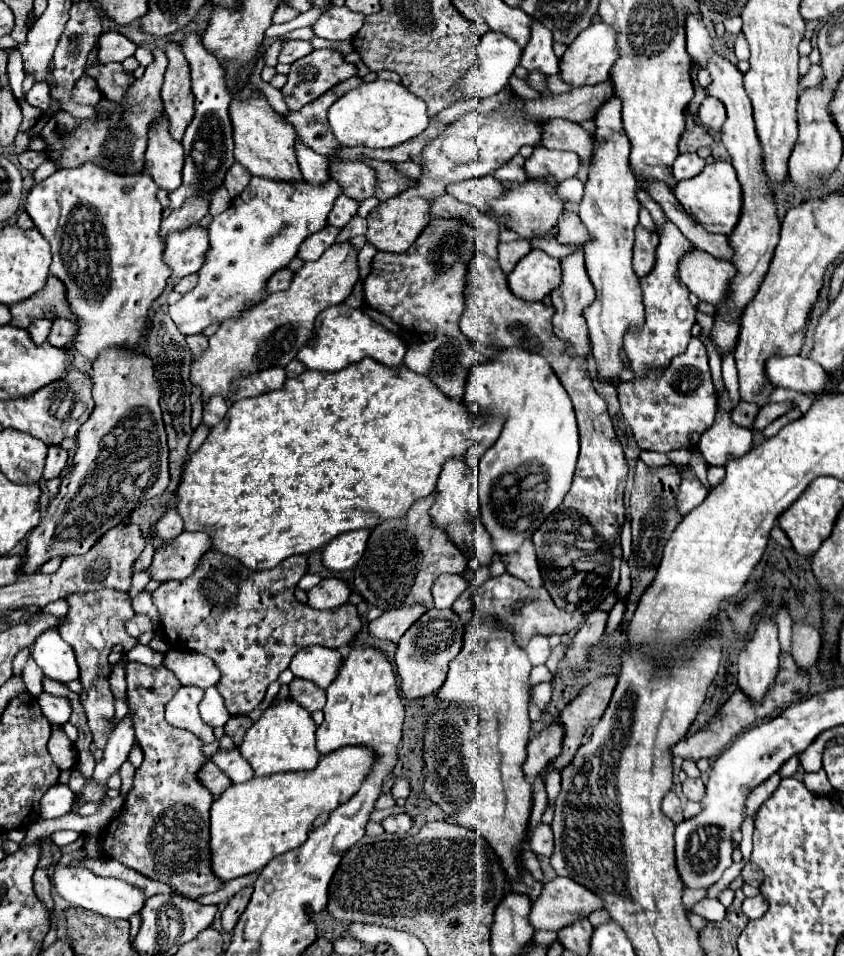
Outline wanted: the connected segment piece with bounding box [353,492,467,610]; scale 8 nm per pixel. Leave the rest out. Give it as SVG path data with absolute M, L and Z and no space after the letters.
M437 492L417 500L403 518L385 520L371 530L367 552L353 570L355 590L373 606L393 610L409 604L433 608L431 586L439 574L461 574L467 568L463 552L451 542L447 532L431 522L429 508L435 504Z

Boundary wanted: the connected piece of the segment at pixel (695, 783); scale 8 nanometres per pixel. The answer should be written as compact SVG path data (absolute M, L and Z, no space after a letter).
M687 778L683 782L683 794L693 800L693 802L699 802L705 794L705 786L703 786L703 780L701 778Z

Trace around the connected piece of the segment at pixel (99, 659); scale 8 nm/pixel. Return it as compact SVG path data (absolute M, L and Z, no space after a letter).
M117 590L71 594L65 600L69 604L69 612L65 620L59 624L59 634L75 650L77 664L79 664L79 680L83 682L81 704L87 714L89 730L93 734L93 744L101 744L99 748L103 750L107 746L107 736L115 728L113 726L115 708L113 708L113 696L108 683L112 670L110 663L107 662L107 656L116 644L121 644L125 653L137 645L137 639L125 632L125 624L133 616L131 600L127 592L117 592Z

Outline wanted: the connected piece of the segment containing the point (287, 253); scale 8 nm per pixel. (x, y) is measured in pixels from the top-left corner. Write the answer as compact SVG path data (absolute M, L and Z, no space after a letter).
M253 176L247 188L233 198L231 206L209 226L209 250L199 270L197 286L177 304L169 306L169 316L181 334L199 334L211 322L237 318L247 302L265 298L265 282L273 272L295 258L299 244L313 232L327 226L327 216L343 188L327 178L323 184L307 180L285 182Z

